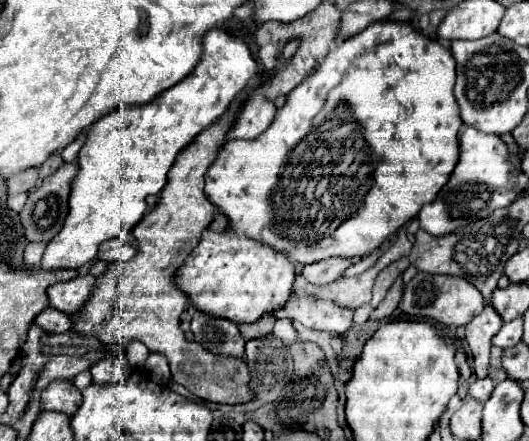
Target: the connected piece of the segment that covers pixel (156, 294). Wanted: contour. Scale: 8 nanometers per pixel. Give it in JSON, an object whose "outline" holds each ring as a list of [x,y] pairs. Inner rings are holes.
{"outline":[[[227,111],[219,121],[215,121],[211,127],[207,127],[187,149],[183,149],[179,153],[177,161],[169,169],[167,187],[161,191],[157,207],[149,215],[145,215],[145,219],[133,229],[133,237],[137,241],[135,243],[135,247],[137,247],[135,257],[129,259],[129,261],[111,263],[111,267],[97,277],[93,295],[91,295],[89,303],[85,305],[85,311],[77,313],[75,319],[73,319],[73,325],[71,325],[73,333],[85,335],[85,337],[95,337],[95,339],[99,339],[105,345],[141,341],[143,345],[149,347],[149,351],[157,351],[157,353],[167,357],[173,381],[181,383],[189,393],[193,393],[195,397],[199,397],[203,401],[229,403],[229,405],[247,403],[249,399],[253,399],[251,389],[249,389],[247,365],[241,359],[217,357],[217,355],[205,351],[203,347],[197,347],[195,341],[189,343],[185,339],[185,335],[183,335],[183,331],[179,327],[179,317],[187,309],[187,297],[181,291],[177,291],[177,287],[173,285],[175,283],[173,279],[175,279],[177,267],[197,247],[203,229],[207,229],[209,223],[213,221],[215,207],[209,203],[209,199],[203,193],[203,175],[209,169],[209,165],[215,161],[217,149],[221,147],[221,143],[227,139],[227,131],[229,131],[233,119],[235,119],[235,111]]]}

